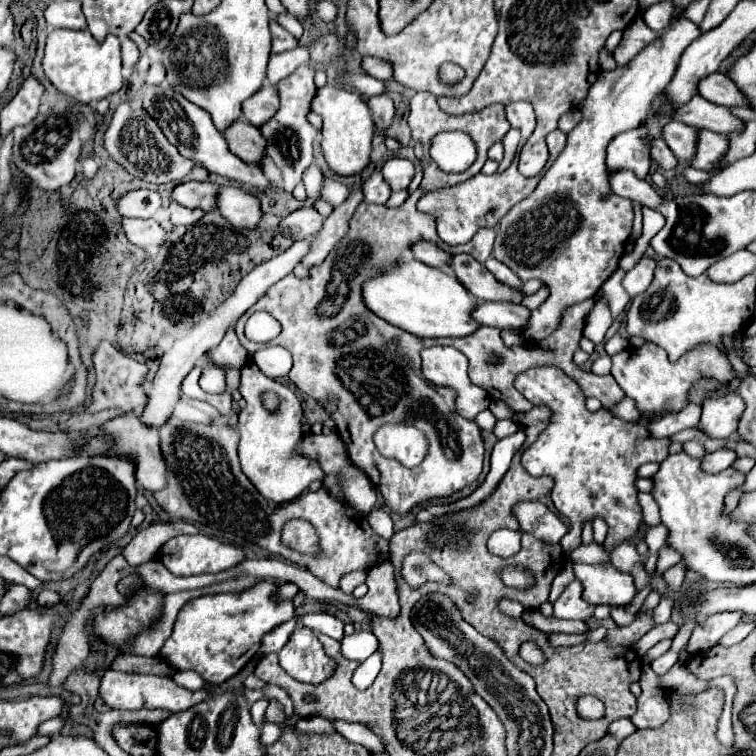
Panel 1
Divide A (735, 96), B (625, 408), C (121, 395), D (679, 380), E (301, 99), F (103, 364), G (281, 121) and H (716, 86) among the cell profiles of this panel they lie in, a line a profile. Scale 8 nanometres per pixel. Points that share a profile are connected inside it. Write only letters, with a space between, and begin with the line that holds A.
A H
B
C F
D
E G

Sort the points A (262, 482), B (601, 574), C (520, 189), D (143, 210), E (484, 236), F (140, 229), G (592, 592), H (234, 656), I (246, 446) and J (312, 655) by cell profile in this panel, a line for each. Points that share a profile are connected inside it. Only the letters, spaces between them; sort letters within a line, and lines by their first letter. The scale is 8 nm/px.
A I
B G
C
D
E
F
H
J

